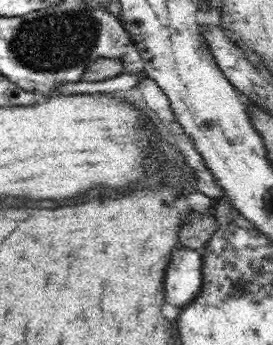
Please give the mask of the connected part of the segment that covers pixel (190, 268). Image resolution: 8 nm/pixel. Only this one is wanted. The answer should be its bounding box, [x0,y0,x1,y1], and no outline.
[166,249,204,306]

